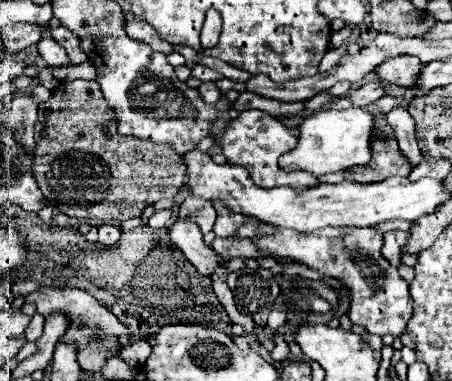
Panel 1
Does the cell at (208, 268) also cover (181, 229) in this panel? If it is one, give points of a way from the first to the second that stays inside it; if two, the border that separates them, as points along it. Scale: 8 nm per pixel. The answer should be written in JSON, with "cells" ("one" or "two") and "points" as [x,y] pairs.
{"cells":"one","points":[[191,252]]}

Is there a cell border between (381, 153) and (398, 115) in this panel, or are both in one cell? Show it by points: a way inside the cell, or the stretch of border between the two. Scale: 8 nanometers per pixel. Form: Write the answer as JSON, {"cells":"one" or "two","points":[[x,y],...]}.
{"cells":"two","points":[[383,115],[383,119],[393,128],[393,133],[402,154],[406,156],[413,167]]}

